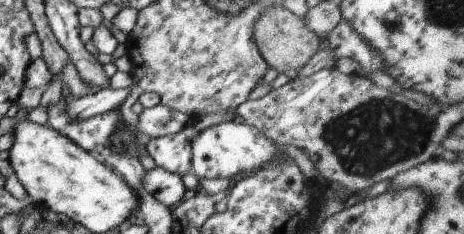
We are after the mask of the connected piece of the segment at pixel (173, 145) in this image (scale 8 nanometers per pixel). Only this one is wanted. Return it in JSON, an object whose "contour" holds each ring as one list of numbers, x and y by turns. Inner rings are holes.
{"contour":[[186,132,148,138,144,148,156,167,176,173,180,178,190,173,191,143]]}

